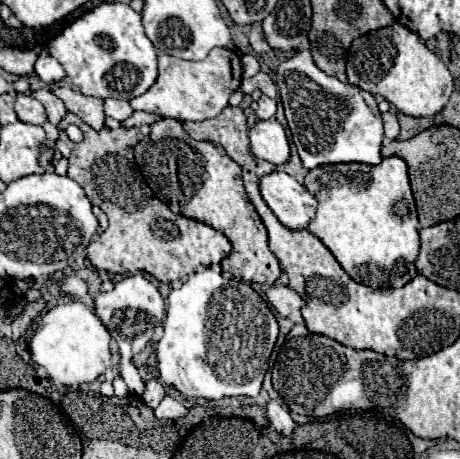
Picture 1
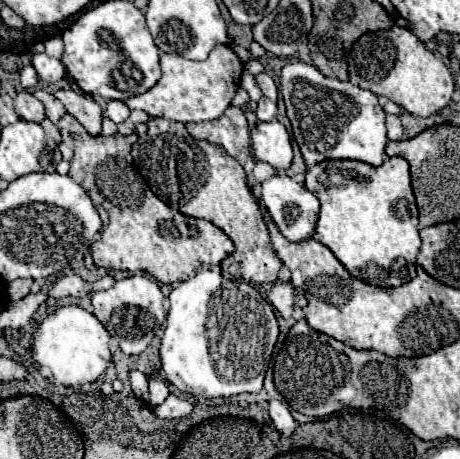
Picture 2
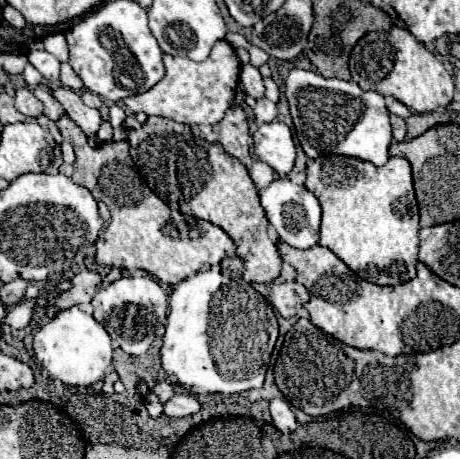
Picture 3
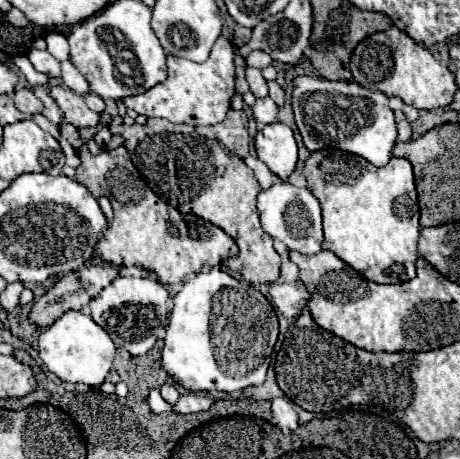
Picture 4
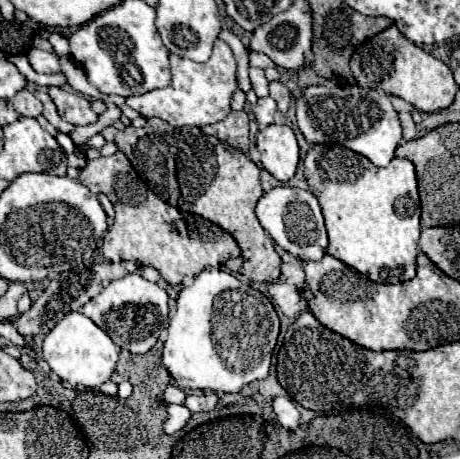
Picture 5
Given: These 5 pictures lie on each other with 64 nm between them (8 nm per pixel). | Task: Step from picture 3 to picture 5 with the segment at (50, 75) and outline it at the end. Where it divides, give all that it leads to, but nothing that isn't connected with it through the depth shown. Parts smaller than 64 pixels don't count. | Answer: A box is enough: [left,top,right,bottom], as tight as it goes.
[28,48,60,74]

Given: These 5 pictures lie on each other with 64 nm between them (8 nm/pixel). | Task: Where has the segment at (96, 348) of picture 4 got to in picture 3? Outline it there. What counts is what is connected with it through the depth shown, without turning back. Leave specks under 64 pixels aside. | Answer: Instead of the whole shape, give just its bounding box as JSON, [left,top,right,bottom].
[34,306,114,386]

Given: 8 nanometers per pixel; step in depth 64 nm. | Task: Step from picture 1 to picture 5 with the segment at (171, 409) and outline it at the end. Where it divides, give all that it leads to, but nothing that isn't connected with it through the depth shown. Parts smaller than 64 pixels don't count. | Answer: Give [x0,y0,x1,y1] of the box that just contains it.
[186,392,218,412]

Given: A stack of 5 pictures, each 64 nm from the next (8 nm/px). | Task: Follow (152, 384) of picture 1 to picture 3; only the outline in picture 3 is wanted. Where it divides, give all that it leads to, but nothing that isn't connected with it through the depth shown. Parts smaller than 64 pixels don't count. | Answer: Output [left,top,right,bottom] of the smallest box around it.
[152,382,176,402]

